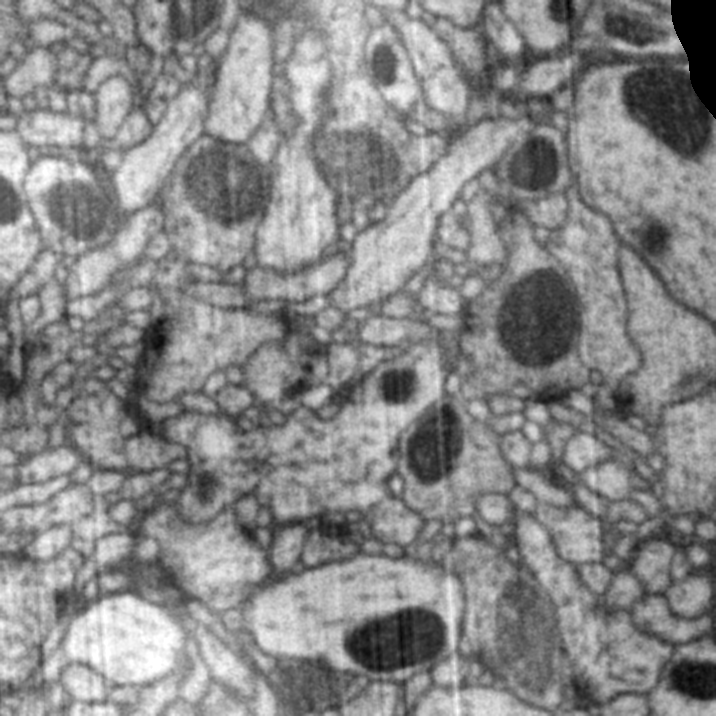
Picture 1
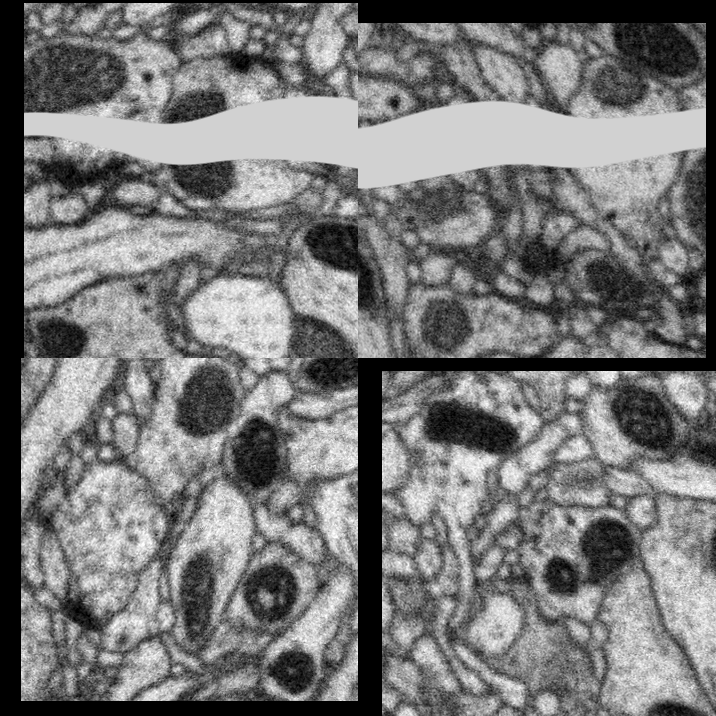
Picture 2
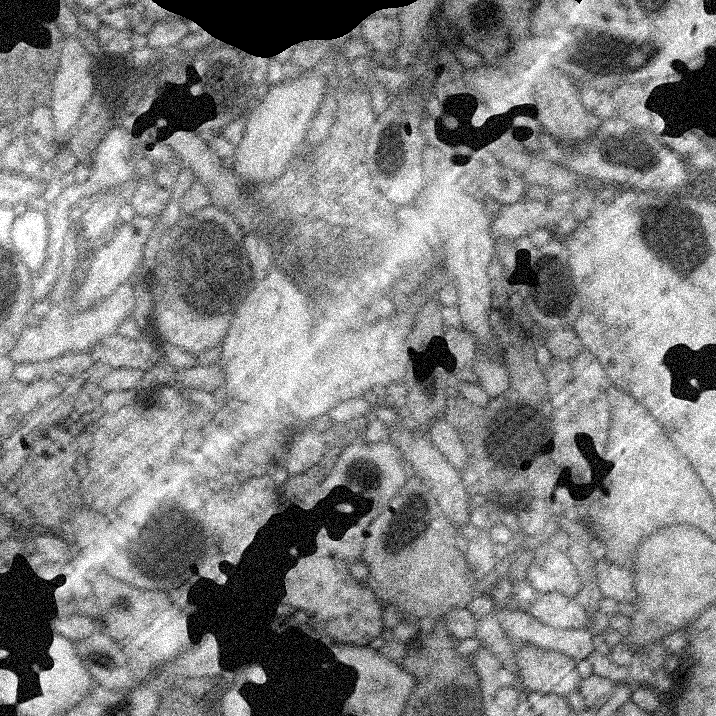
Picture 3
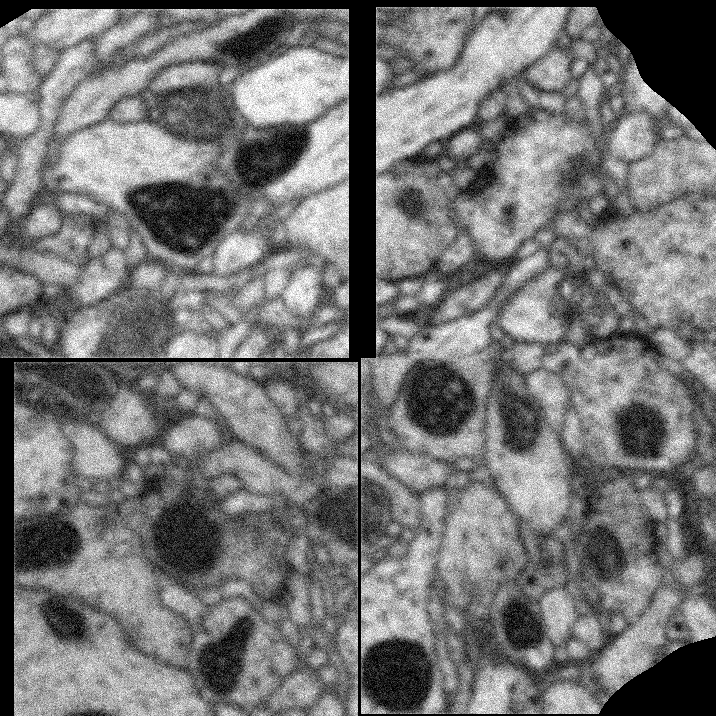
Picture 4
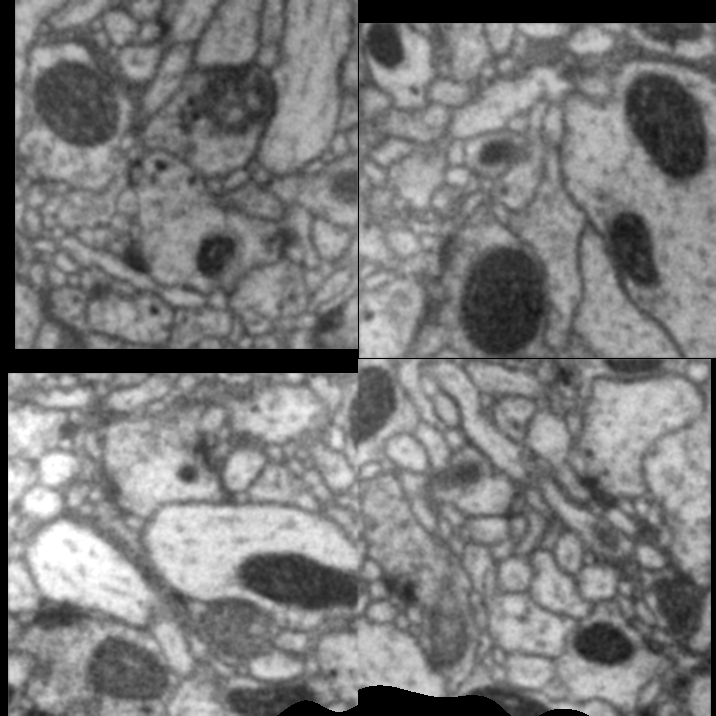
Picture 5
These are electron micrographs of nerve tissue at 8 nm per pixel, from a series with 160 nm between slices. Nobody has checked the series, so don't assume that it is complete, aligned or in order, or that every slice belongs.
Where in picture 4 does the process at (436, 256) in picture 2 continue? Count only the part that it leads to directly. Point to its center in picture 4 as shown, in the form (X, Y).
(101, 276)

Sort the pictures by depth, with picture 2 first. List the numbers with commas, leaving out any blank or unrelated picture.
2, 4, 5, 1, 3

